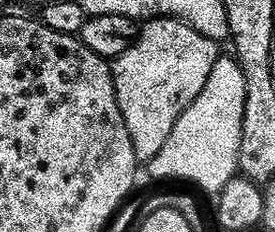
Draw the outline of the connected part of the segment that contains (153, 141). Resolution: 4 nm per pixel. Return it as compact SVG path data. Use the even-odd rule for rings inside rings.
M177 16L150 18L142 26L145 27L142 28L141 35L139 30L131 44L126 45L125 49L112 59L111 65L119 112L123 112L123 120L127 124L127 132L131 132L138 159L149 164L167 144L175 124L185 115L187 107L203 92L217 63L219 51L218 43L214 39L199 33L192 24Z

